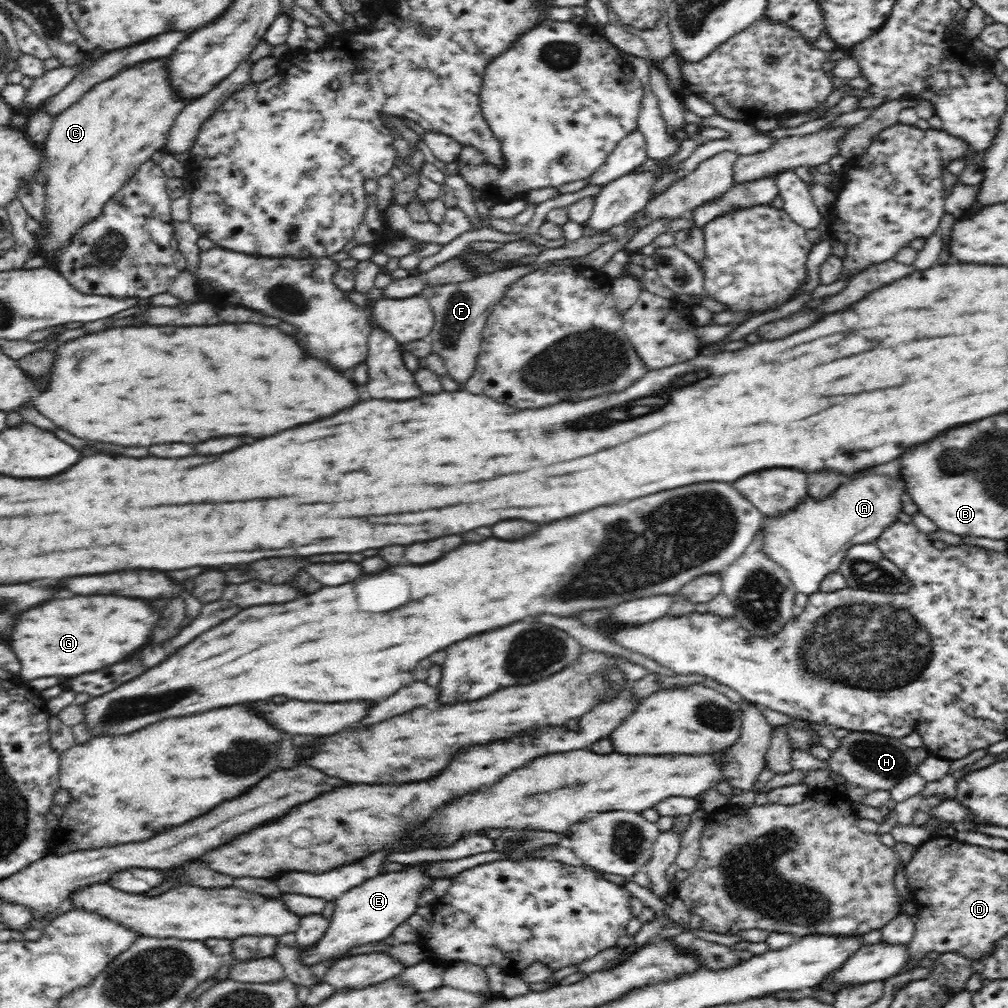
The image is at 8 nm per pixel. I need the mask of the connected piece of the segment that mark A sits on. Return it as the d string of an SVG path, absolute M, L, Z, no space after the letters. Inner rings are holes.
M860 476L858 480L844 484L834 498L822 504L808 500L806 504L796 506L798 510L794 514L765 518L762 527L766 533L764 551L786 569L796 593L812 595L819 592L823 578L838 571L848 548L874 542L896 520L904 484L894 490L888 490L886 484L886 476Z

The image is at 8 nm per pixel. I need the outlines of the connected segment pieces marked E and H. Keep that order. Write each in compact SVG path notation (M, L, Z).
M414 864L405 866L403 870L394 872L381 872L378 876L362 882L360 886L348 890L342 894L342 898L336 900L336 912L332 916L332 924L328 926L330 930L326 932L320 942L308 950L301 950L300 962L311 966L317 962L342 956L350 948L380 942L389 936L400 924L406 920L417 917L416 910L421 905L420 898L426 890L434 886L434 881L438 877L432 877L425 868L427 864Z
M854 731L841 740L841 747L832 752L828 763L836 773L846 777L852 786L862 786L870 791L889 791L904 778L917 773L918 766L930 756L926 747L910 748L899 740L875 733Z

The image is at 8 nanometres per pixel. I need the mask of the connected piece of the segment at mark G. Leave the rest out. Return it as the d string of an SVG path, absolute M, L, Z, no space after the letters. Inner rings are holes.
M74 596L52 600L16 618L6 644L20 660L20 676L26 680L48 676L78 676L122 662L148 642L158 616L142 600L120 596Z

